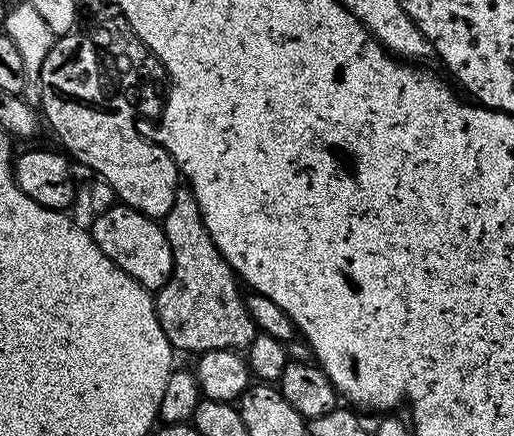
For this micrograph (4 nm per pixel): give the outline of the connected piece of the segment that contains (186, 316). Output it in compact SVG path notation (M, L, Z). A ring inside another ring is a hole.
M187 186L176 188L174 205L170 205L170 213L164 216L162 226L172 250L172 275L168 284L155 292L154 302L156 316L170 345L177 352L195 353L249 347L258 330L240 295L238 276L222 257L218 245L214 245L202 221L198 201Z

